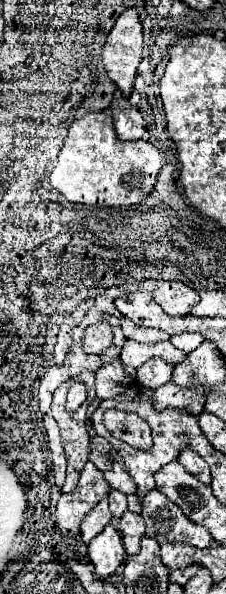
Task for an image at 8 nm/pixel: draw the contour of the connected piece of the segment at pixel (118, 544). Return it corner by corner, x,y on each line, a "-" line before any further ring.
107,524
105,530
89,542
89,560
95,566
99,578
107,578
123,564
125,548
121,534
117,532
117,528
113,528
113,524

